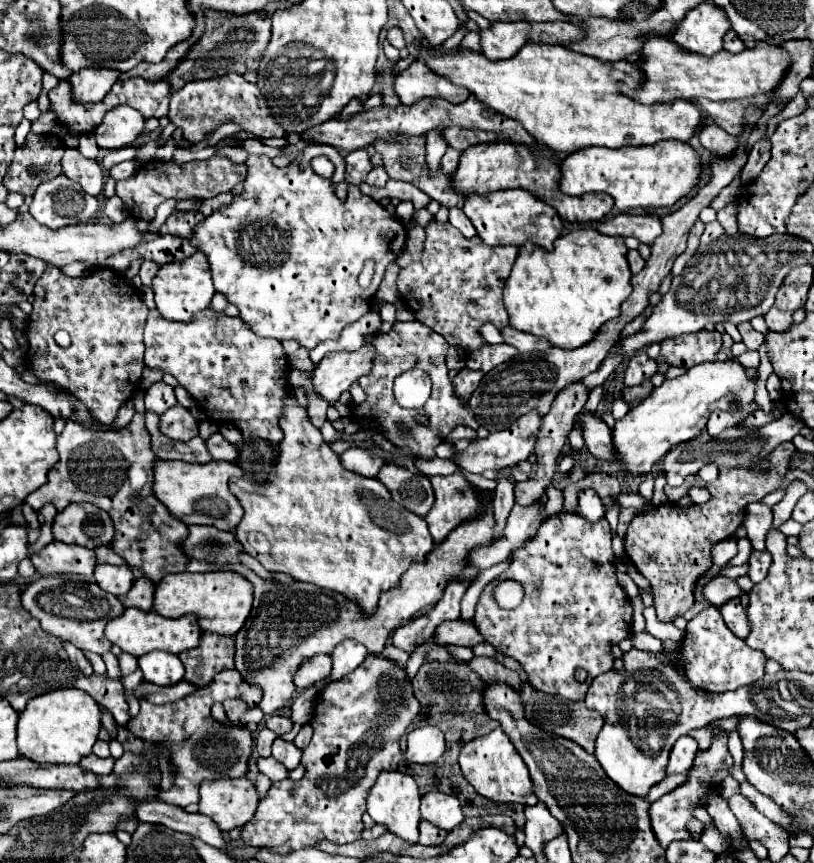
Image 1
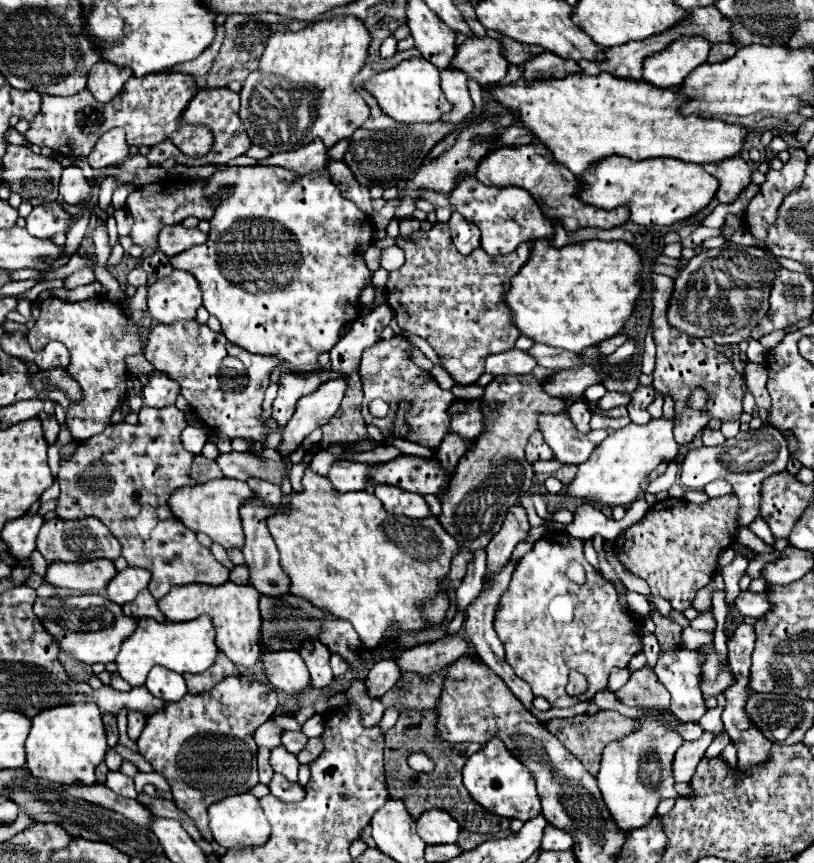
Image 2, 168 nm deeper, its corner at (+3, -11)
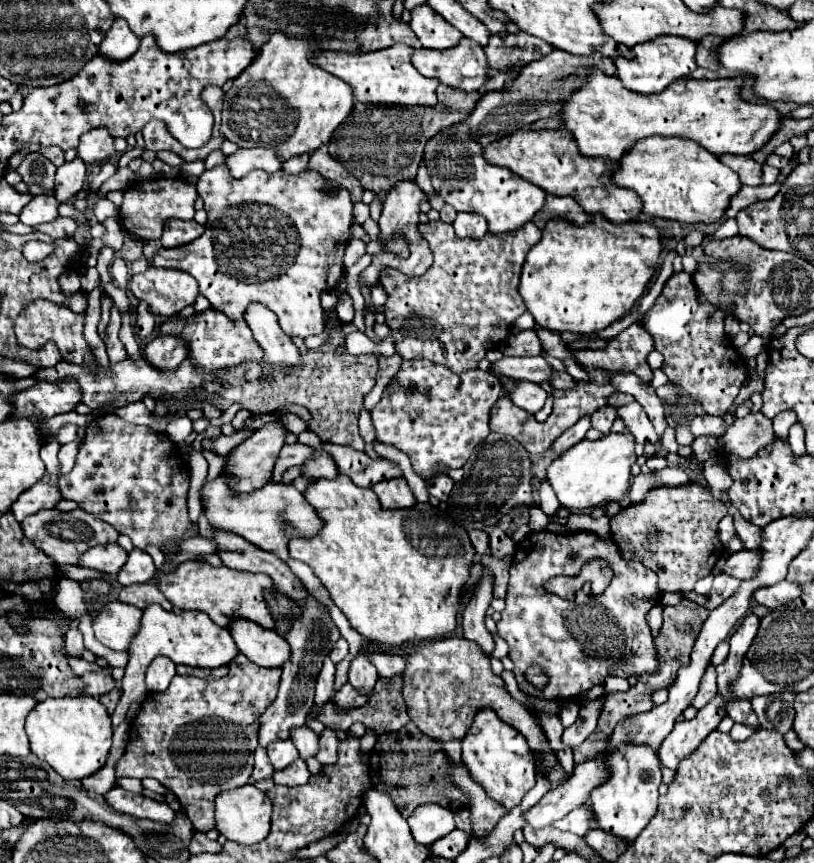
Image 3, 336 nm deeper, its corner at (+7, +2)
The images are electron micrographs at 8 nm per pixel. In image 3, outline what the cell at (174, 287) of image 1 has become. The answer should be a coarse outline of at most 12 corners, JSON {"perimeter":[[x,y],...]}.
{"perimeter":[[149,267],[129,291],[151,313],[177,315],[199,295],[185,271]]}

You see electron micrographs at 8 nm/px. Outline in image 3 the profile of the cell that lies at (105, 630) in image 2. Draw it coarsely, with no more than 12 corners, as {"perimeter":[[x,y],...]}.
{"perimeter":[[111,601],[93,621],[95,637],[127,651],[143,611]]}

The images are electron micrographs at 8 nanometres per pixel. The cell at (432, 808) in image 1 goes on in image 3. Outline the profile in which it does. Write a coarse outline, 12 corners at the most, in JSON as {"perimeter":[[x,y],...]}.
{"perimeter":[[437,803],[417,807],[407,823],[423,847],[455,829],[453,813]]}

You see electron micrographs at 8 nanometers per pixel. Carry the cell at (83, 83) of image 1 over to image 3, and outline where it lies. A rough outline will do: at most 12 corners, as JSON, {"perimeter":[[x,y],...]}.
{"perimeter":[[115,19],[101,43],[101,55],[129,59],[141,39],[123,19]]}

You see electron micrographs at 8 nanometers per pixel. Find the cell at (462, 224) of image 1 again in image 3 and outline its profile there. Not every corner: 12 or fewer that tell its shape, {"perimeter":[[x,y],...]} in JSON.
{"perimeter":[[459,213],[453,227],[459,237],[487,233],[485,217]]}

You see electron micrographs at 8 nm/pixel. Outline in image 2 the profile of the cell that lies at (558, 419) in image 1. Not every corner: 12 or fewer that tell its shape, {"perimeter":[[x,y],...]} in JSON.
{"perimeter":[[521,504],[509,508],[487,550],[487,574],[497,572],[527,538]]}

